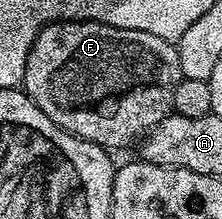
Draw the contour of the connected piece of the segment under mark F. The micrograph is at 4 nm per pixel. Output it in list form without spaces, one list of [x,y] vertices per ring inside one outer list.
[[[51,22],[43,27],[43,31],[37,36],[37,40],[29,52],[22,89],[35,101],[37,108],[41,108],[41,112],[45,112],[45,116],[49,116],[49,120],[53,120],[53,124],[57,124],[62,130],[81,140],[89,140],[108,152],[116,152],[115,150],[123,150],[126,146],[133,145],[135,141],[136,145],[140,140],[146,138],[153,127],[159,126],[161,120],[165,120],[167,115],[174,111],[173,92],[177,92],[177,84],[183,78],[178,45],[161,40],[161,36],[153,36],[150,32],[140,30],[113,28],[109,24],[100,22]]]

